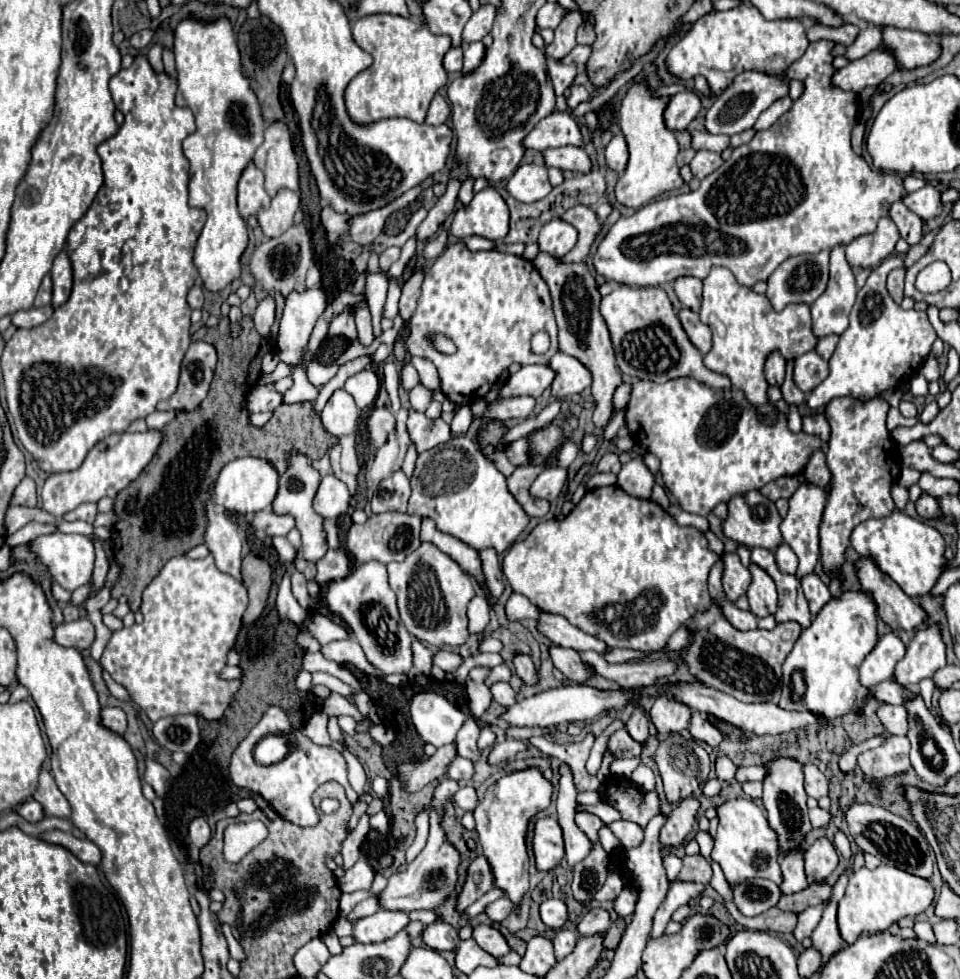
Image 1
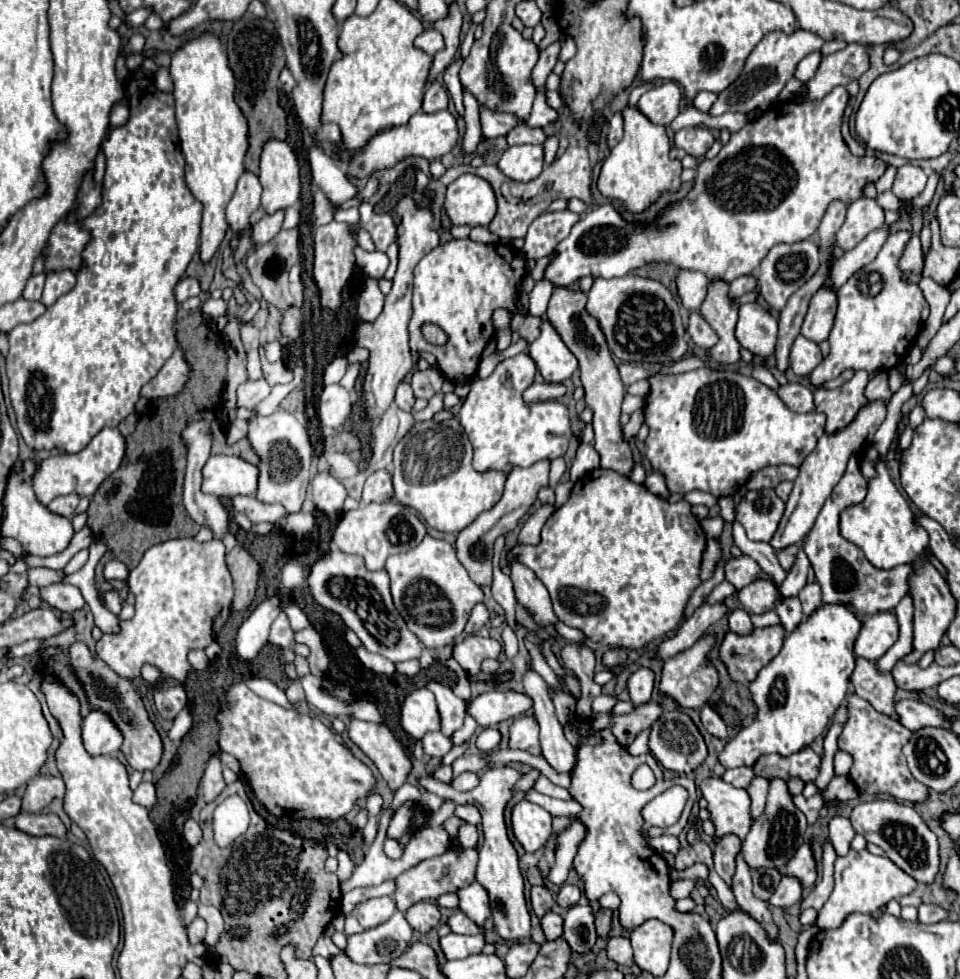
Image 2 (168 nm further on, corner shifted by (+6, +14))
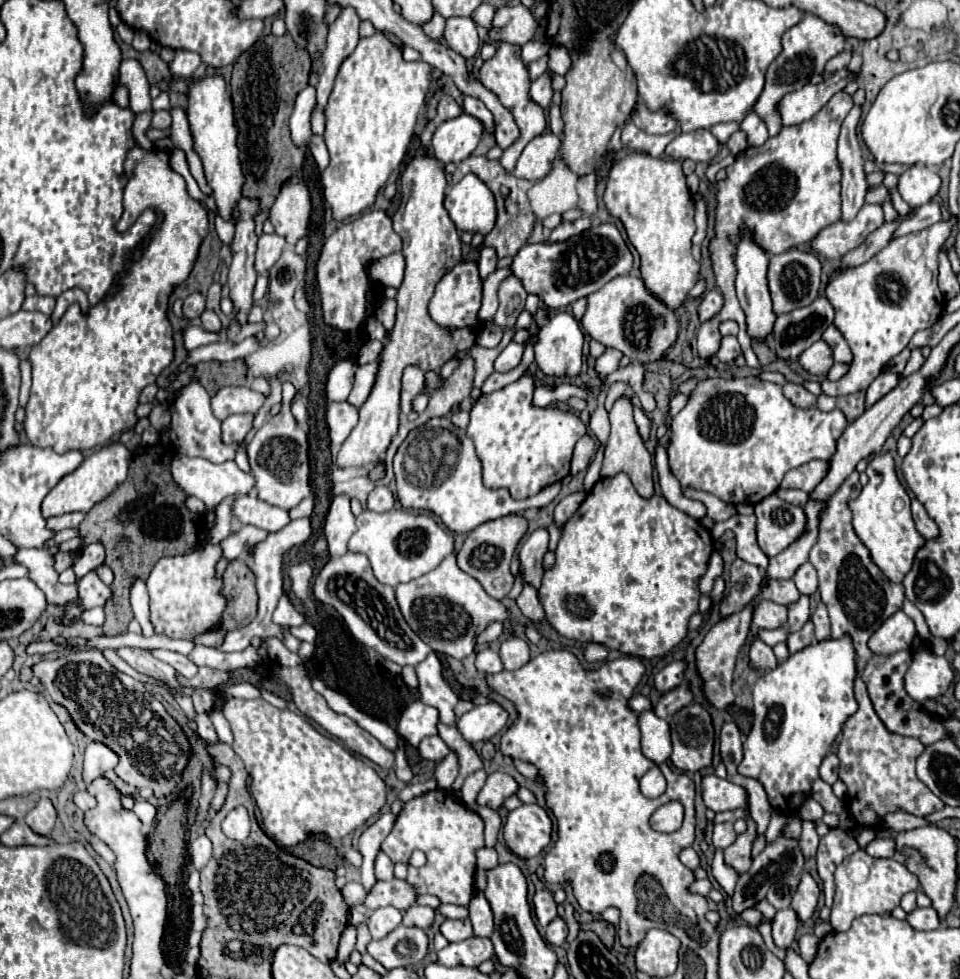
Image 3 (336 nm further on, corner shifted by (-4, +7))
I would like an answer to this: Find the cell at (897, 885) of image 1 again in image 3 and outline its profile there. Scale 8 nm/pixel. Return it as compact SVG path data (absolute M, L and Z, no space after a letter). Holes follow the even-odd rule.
M859 848L851 858L847 858L835 872L835 902L831 908L831 926L835 932L845 932L851 922L857 916L863 914L887 914L891 912L895 906L899 906L899 900L903 894L907 892L915 892L919 888L919 880L915 874L911 874L903 864L891 860L891 858L873 858L865 852L865 848ZM849 860L863 860L869 866L869 876L865 882L851 882L849 874L847 874L847 862Z

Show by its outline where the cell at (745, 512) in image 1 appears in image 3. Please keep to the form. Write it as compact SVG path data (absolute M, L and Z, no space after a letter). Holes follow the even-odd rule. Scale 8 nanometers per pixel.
M771 494L755 504L757 540L761 550L771 558L785 550L805 530L805 512L801 506L787 504Z

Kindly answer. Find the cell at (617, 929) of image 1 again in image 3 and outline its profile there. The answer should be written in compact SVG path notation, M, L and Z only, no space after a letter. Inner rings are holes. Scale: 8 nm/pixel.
M605 920L587 922L587 924L583 924L581 928L583 928L583 930L593 930L593 932L603 940L603 944L605 944L607 948L611 948L613 942L615 942L615 926L609 924L609 922L605 922Z

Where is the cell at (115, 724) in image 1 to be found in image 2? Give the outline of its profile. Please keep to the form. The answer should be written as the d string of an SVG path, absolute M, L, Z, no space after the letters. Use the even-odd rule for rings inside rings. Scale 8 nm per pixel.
M91 711L81 725L81 739L89 755L113 755L119 751L123 737L111 719L101 711Z

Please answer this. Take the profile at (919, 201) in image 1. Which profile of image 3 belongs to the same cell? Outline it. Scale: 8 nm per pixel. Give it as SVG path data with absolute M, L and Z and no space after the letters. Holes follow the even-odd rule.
M921 164L907 168L899 176L899 186L897 186L901 198L911 208L919 208L919 206L931 202L937 196L939 188L941 188L941 178L937 176L937 172L931 170L929 166L921 166Z

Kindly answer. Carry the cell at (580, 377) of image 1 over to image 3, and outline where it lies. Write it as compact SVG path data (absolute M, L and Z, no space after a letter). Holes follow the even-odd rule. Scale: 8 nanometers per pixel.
M559 312L551 316L549 324L539 328L539 342L535 344L537 366L553 378L575 378L581 372L583 334L579 322Z

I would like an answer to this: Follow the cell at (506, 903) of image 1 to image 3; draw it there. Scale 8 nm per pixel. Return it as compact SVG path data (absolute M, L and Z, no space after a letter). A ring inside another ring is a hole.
M477 892L469 902L469 920L473 924L475 936L491 936L493 932L493 912L487 904L483 892Z

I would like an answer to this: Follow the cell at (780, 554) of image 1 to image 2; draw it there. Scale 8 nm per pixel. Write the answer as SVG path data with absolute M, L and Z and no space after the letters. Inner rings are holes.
M791 545L789 549L783 549L783 551L777 553L777 559L779 559L779 563L785 571L789 571L793 567L793 561L795 561L797 553L799 553L799 545Z

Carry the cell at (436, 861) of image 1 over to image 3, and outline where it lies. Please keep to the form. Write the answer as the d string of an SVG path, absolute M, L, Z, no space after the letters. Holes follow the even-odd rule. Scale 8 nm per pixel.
M447 756L443 762L437 764L437 768L435 768L435 778L437 778L437 784L439 784L441 790L445 790L445 792L451 790L453 782L455 782L455 778L457 778L457 770L459 770L459 766L457 766L455 756Z

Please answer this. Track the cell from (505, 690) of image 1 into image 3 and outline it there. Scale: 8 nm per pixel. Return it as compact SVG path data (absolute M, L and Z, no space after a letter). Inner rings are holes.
M485 648L485 650L481 650L477 654L477 662L475 664L477 664L477 670L483 672L483 674L497 674L497 672L503 670L503 664L501 664L499 656L489 648Z

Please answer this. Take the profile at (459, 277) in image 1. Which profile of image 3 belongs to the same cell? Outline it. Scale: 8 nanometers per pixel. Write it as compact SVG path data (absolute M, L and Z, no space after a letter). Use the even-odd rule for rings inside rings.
M477 260L471 262L459 262L449 270L445 276L435 286L435 294L429 302L429 314L433 322L449 332L459 330L459 328L471 328L475 332L483 330L487 324L479 318L479 308L481 308L481 298L483 298L483 280L479 276Z

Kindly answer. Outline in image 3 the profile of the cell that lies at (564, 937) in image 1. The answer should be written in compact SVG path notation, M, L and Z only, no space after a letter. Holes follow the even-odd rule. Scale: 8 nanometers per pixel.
M555 918L549 926L547 926L547 932L545 932L549 944L553 946L563 946L565 938L567 938L567 924L563 922L563 918Z

